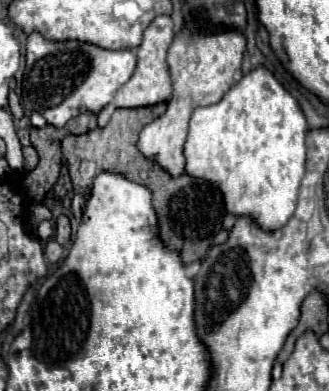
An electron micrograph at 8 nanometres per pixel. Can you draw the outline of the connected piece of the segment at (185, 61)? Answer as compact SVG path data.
M190 22L182 32L174 36L168 50L168 68L172 80L172 100L164 116L156 118L152 124L142 128L138 138L138 150L154 160L158 166L166 168L170 176L178 178L184 174L184 138L188 132L188 120L198 106L216 104L230 90L236 74L242 66L242 54L246 50L246 40L236 30L202 30L196 22Z

